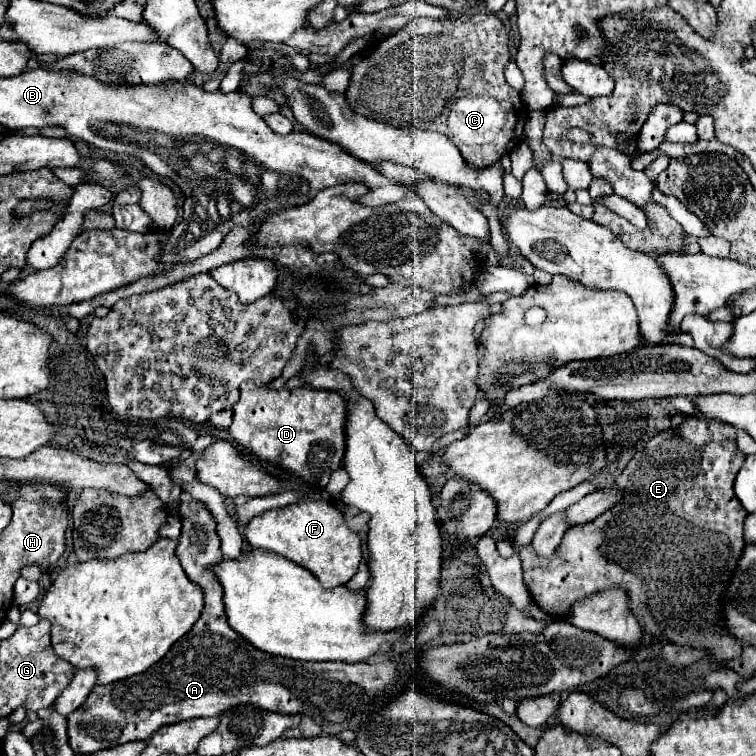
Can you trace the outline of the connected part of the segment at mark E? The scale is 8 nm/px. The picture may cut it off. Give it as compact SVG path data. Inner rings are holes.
M692 416L680 426L656 434L640 452L634 454L626 470L618 476L616 486L624 490L624 500L616 508L592 522L568 528L552 556L537 555L530 544L520 550L524 582L530 596L544 612L558 620L566 618L572 604L584 596L604 588L624 588L630 596L630 608L648 640L662 638L674 644L690 644L708 650L704 660L696 662L678 678L680 684L700 678L712 690L722 688L730 698L740 696L736 686L742 678L732 670L712 672L708 664L712 660L732 660L740 656L742 650L742 644L724 628L720 596L724 596L728 580L732 578L744 550L742 524L748 512L732 492L734 478L744 458L746 456L736 450L736 428L714 418L708 420Z

